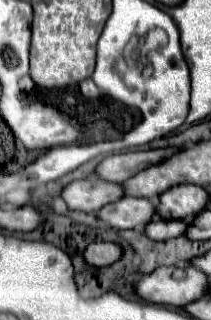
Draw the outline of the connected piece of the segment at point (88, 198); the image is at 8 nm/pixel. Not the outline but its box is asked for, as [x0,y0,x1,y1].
[60,176,124,212]

